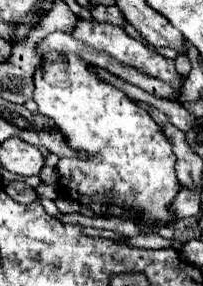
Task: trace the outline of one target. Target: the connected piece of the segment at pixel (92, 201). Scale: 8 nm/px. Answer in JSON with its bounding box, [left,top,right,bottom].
[33,53,181,225]

